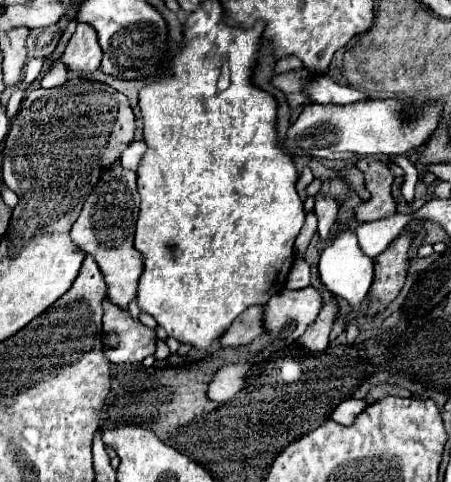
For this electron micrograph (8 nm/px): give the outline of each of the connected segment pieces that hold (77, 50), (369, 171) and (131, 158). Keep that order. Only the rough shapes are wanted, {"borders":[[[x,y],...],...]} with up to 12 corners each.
{"borders":[[[79,23],[61,61],[67,69],[95,71],[101,65],[97,31]],[[361,159],[371,199],[355,209],[359,221],[397,213],[391,197],[393,173],[387,163]],[[133,141],[121,155],[121,165],[137,171],[147,151],[145,141]]]}

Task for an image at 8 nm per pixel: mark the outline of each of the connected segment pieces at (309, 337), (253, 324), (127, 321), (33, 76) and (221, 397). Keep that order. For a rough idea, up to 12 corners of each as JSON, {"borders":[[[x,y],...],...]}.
{"borders":[[[337,299],[323,305],[317,321],[299,343],[309,351],[329,347],[329,335],[339,311]],[[263,305],[237,317],[221,347],[249,345],[265,333]],[[103,301],[103,353],[113,365],[153,355],[157,335]],[[43,58],[26,64],[17,91],[25,91],[40,76]],[[253,361],[223,365],[209,383],[209,399],[225,403],[241,387]]]}

